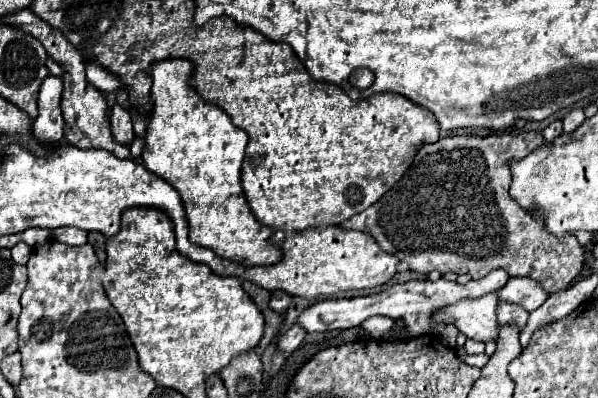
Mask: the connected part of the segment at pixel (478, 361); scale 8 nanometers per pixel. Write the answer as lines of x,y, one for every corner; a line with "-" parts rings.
456,348
456,354
458,354
458,358
460,358
460,360
464,360
466,364
476,366
476,368
482,368
482,366
490,360
490,356
488,356
488,354
466,354
466,352
464,352
464,348

